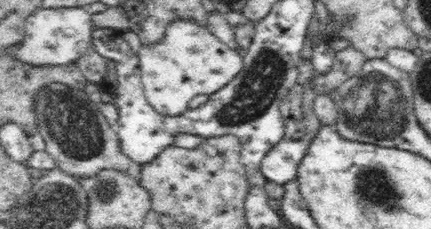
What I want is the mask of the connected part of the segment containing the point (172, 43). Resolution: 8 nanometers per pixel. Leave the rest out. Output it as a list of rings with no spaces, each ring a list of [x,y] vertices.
[[[175,19],[167,26],[165,35],[159,43],[142,45],[137,51],[145,98],[159,114],[177,116],[187,112],[196,96],[219,92],[243,70],[242,55],[197,21]]]

